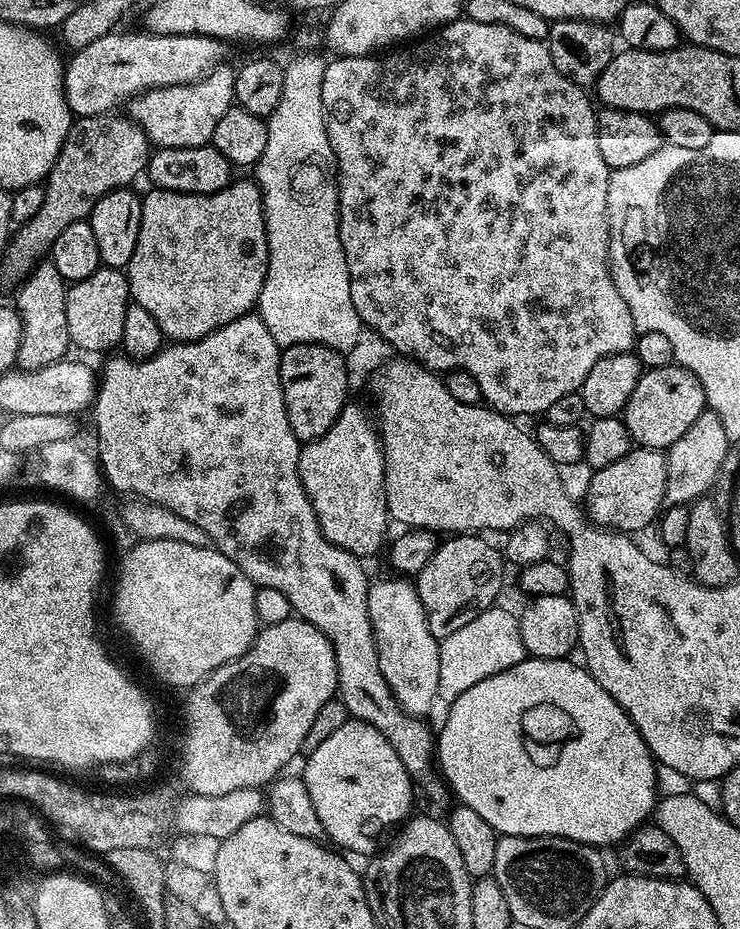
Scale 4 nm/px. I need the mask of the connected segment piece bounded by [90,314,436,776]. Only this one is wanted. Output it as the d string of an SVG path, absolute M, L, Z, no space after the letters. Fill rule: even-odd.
M249 314L242 318L234 318L226 326L214 330L197 340L185 340L183 342L172 342L154 353L153 356L144 359L131 359L124 354L118 355L117 360L108 360L104 364L104 373L98 376L98 387L96 398L90 405L92 420L96 423L96 444L100 447L98 463L100 471L109 489L116 492L132 492L133 497L141 500L152 500L156 504L164 504L174 514L182 514L186 522L194 522L210 534L213 545L219 548L226 558L230 558L239 566L247 576L252 579L253 584L261 588L273 588L282 590L286 598L290 598L290 606L293 613L299 619L310 622L319 632L328 636L328 641L336 649L336 665L338 666L339 682L337 691L339 699L346 706L349 715L355 719L374 726L395 747L395 752L402 759L409 775L418 776L424 774L428 768L433 767L435 759L436 734L421 717L409 715L393 698L393 692L389 688L381 666L378 662L378 650L376 639L372 633L372 623L368 613L368 590L370 587L370 576L364 573L361 557L356 556L346 549L330 543L320 528L320 519L316 516L316 507L310 502L306 494L304 484L300 480L300 450L302 441L290 430L290 418L286 418L286 402L282 394L282 378L280 377L280 354L282 348L277 344L274 334L266 330L266 322L262 322L259 314Z

